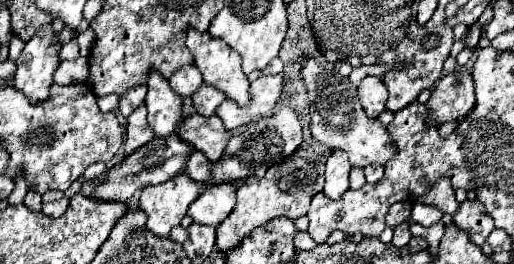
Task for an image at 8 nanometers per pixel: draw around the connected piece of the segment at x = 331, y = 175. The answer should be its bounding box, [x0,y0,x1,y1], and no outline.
[324,150,350,200]

